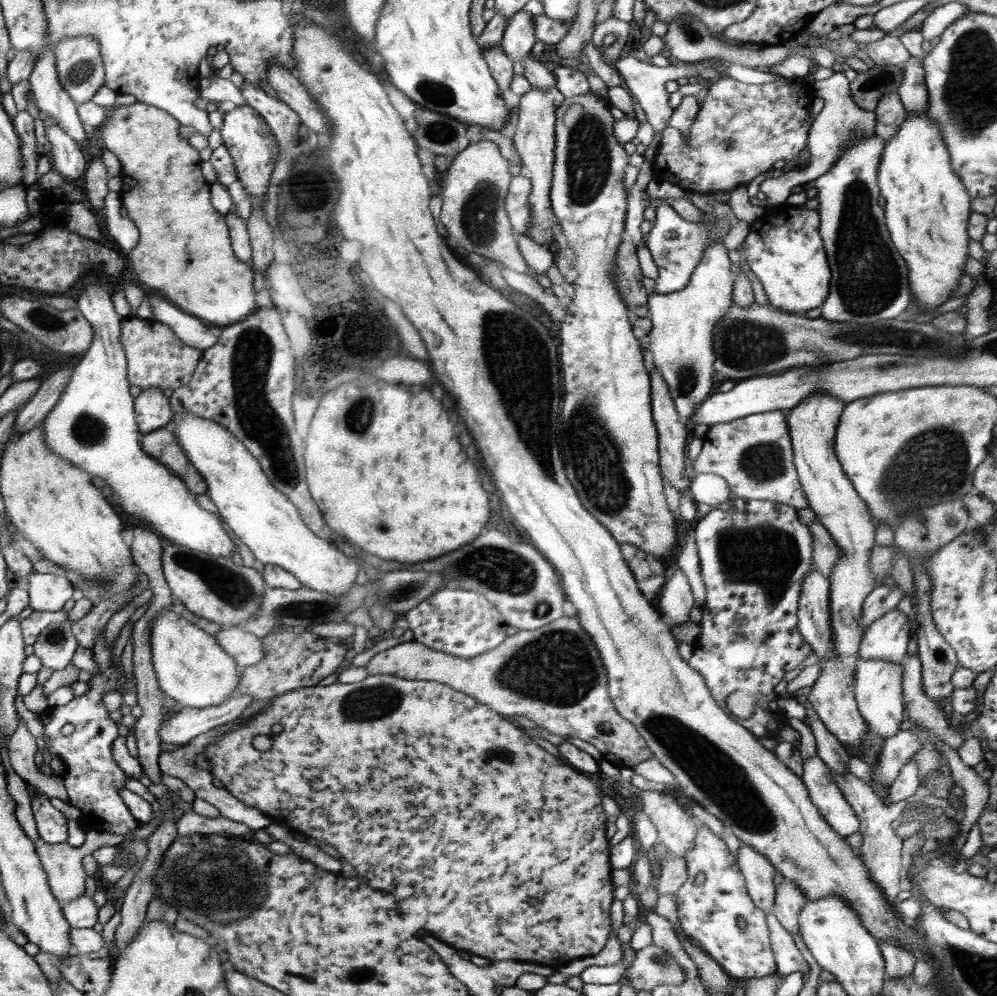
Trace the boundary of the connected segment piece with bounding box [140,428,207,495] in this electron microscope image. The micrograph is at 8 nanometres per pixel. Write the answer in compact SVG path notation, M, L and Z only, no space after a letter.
M154 429L142 434L141 447L154 460L164 464L176 477L194 494L207 492L207 484L204 477L198 473L194 465L188 461L186 453L181 449L177 437L166 429Z

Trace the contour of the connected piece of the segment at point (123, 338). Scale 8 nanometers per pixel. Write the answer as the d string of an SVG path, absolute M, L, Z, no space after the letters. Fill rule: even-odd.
M140 317L120 318L120 346L127 360L127 376L130 384L146 388L158 388L171 393L185 387L202 359L202 351L180 341L166 324Z

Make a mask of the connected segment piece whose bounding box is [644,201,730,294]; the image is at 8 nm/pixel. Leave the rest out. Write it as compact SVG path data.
M666 201L659 202L659 207L656 208L655 214L654 226L644 243L649 248L659 270L653 292L666 294L680 291L690 280L691 274L702 258L705 248L710 246L714 240L726 236L728 230L730 230L730 223L726 219L718 221L716 224L708 225L688 222L678 215Z

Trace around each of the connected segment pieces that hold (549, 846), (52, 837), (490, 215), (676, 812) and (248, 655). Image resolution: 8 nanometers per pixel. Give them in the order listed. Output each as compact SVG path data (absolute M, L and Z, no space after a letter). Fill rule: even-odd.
M378 674L374 676L368 675L362 682L355 682L354 684L342 684L341 682L335 681L331 685L320 686L314 685L306 688L299 688L291 690L290 692L281 694L271 698L271 701L257 712L254 716L238 726L235 730L224 733L218 737L212 744L205 748L207 760L203 766L207 767L214 778L214 781L221 785L230 794L233 794L238 800L240 800L246 806L252 806L262 811L263 814L270 817L272 823L278 824L281 827L288 829L293 834L299 833L309 839L314 839L316 842L320 842L324 848L334 852L342 861L348 862L353 868L356 869L359 879L366 881L368 886L373 889L387 892L391 897L395 898L399 911L402 912L404 920L412 926L416 933L425 932L429 935L434 936L437 940L448 944L451 948L456 951L466 951L472 955L481 956L491 961L496 960L513 960L513 961L526 961L531 963L540 963L541 965L557 970L562 966L566 966L571 960L592 956L598 954L604 949L610 938L612 930L611 925L611 906L613 903L614 885L612 885L612 868L610 865L610 830L606 827L605 811L603 810L600 793L598 787L583 772L579 772L570 765L568 765L564 759L552 755L547 752L544 748L538 744L534 744L530 740L530 736L526 736L526 732L523 728L517 724L514 725L511 721L505 720L501 714L494 712L489 706L478 702L474 697L468 696L463 692L458 692L453 688L450 688L447 684L434 682L432 680L406 680L402 677L392 676L387 674ZM258 734L264 734L274 738L274 744L270 750L261 752L256 750L252 745L252 740ZM407 884L414 888L412 892L412 898L400 898L396 893L396 885Z
M45 793L34 797L32 811L34 812L40 839L43 842L48 842L48 844L67 843L67 819L60 810L54 808Z
M488 139L470 143L450 159L451 165L445 173L440 193L440 220L450 237L457 238L460 246L468 252L497 260L516 272L529 272L505 209L505 198L512 177L509 173L511 163L502 157L499 146Z
M620 768L620 775L628 781L628 790L636 797L639 802L640 809L654 824L659 836L658 843L665 848L669 853L676 857L684 857L686 851L690 851L694 847L694 839L696 839L696 824L693 816L689 811L684 810L684 807L679 804L677 797L664 794L662 791L641 790L631 784L631 777L634 774L631 768Z
M240 626L222 629L215 639L240 668L255 665L265 657L262 639Z

